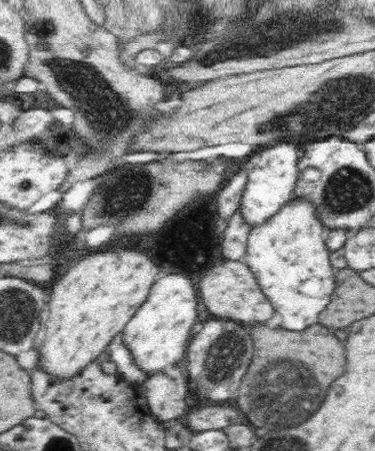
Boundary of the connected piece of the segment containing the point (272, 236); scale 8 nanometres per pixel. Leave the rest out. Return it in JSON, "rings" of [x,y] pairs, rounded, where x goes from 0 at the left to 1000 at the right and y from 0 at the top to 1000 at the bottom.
{"rings":[[[779,435],[741,470],[667,503],[640,576],[683,608],[704,652],[752,703],[747,723],[763,732],[803,734],[848,716],[853,694],[880,670],[896,599],[875,570],[872,510],[843,452],[819,437],[789,435]]]}

